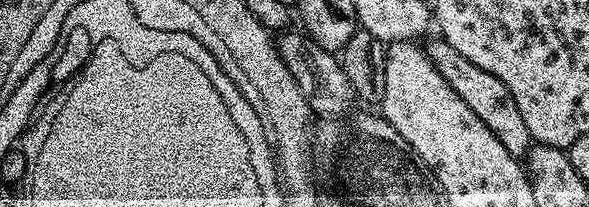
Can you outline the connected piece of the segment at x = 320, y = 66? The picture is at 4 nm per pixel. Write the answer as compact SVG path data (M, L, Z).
M284 31L277 40L279 53L289 70L289 74L293 74L293 78L297 82L301 94L306 98L307 104L316 117L324 116L327 120L336 119L335 121L338 121L340 118L348 115L356 107L354 104L357 104L357 97L353 86L350 85L349 78L345 76L345 70L343 69L340 57L334 52L327 52L321 46L317 46L317 42L313 42L311 37L302 31L299 31L300 33L291 31Z

